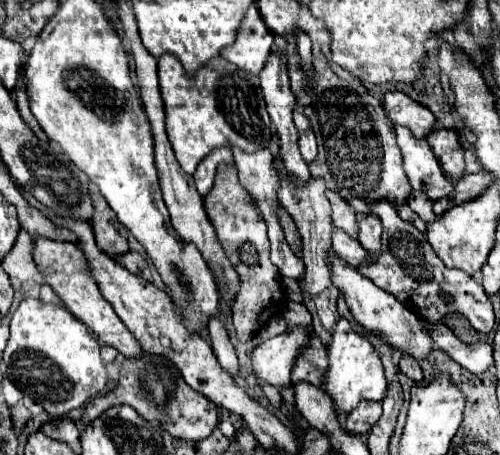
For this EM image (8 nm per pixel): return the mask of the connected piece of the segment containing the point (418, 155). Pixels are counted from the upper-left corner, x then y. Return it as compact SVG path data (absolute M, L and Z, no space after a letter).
M396 126L396 136L404 156L404 172L410 180L410 186L414 190L424 190L430 200L448 196L452 192L452 182L444 178L440 164L436 162L432 150L428 150L428 144L414 138L414 134L404 126Z

